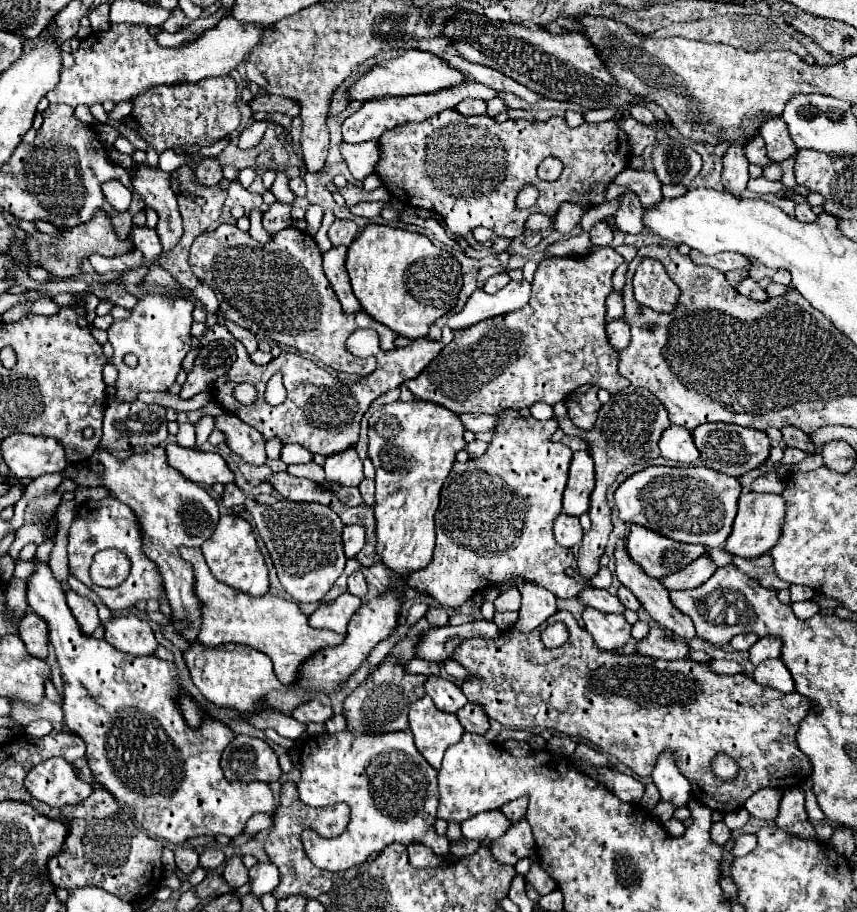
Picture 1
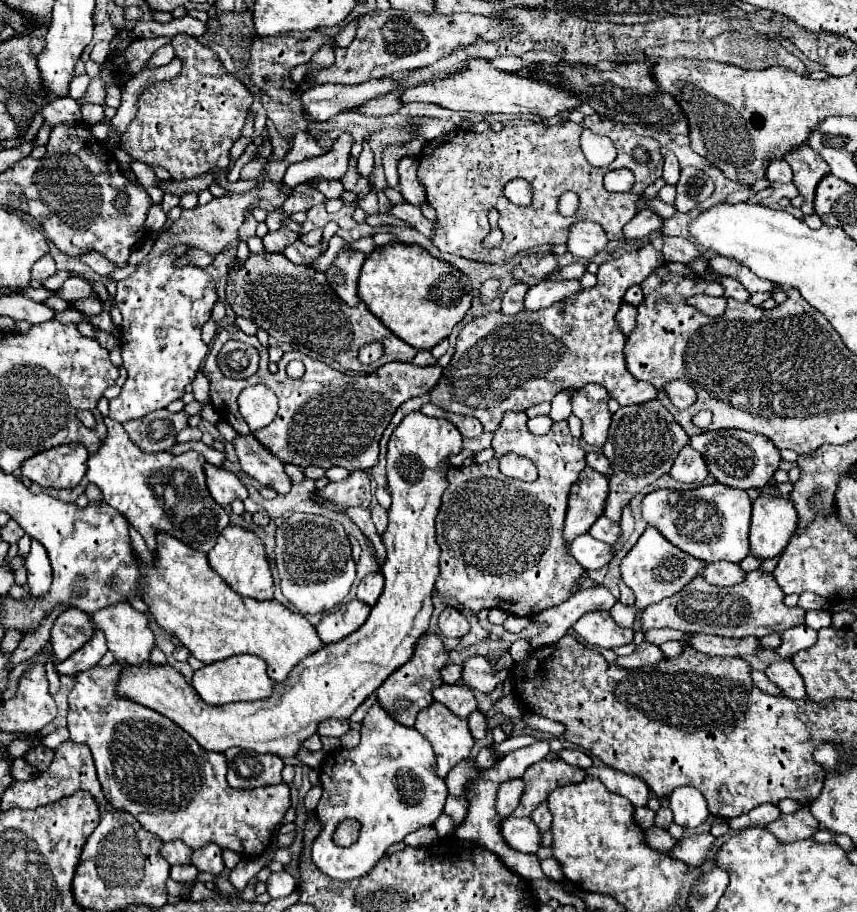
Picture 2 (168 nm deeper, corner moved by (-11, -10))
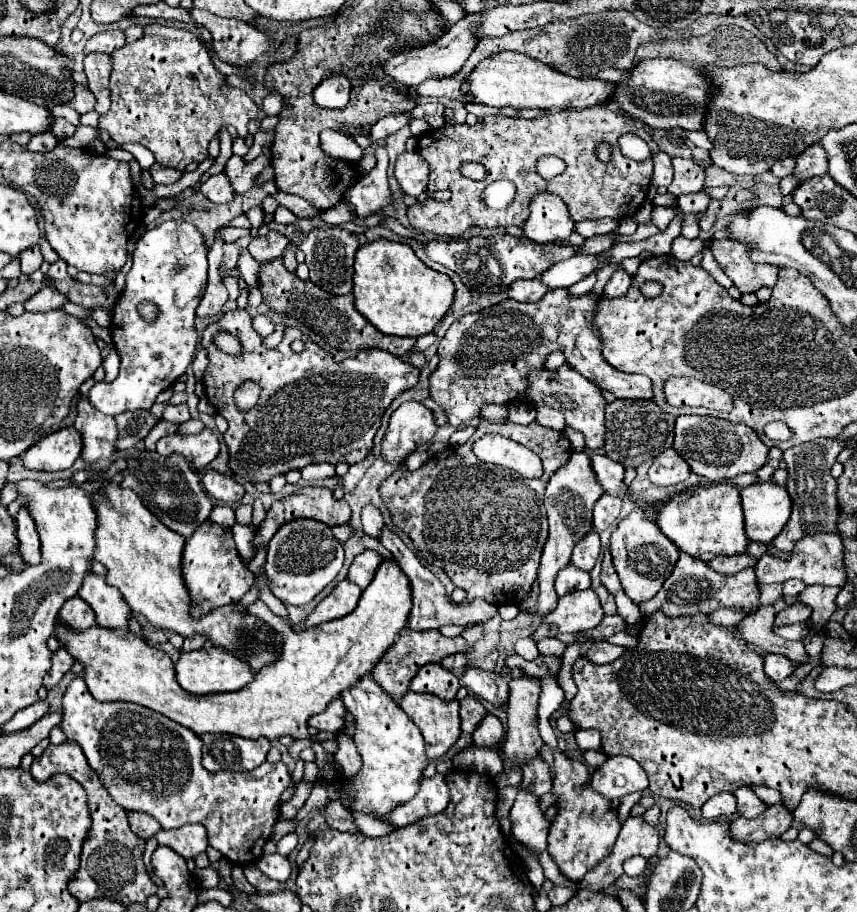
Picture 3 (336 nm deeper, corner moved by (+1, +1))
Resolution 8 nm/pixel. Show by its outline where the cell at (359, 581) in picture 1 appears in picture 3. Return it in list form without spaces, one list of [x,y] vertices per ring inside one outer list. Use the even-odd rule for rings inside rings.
[[[365,550],[363,554],[359,554],[359,556],[353,560],[347,578],[349,578],[351,582],[355,582],[359,588],[365,590],[365,588],[371,584],[371,580],[373,580],[373,576],[375,576],[375,572],[377,572],[377,568],[379,568],[381,562],[383,562],[383,558],[381,558],[379,552],[375,552],[375,550]]]

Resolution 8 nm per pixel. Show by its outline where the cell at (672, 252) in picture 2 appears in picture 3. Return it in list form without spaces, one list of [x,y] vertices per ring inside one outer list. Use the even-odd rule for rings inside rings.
[[[709,248],[703,250],[703,262],[701,262],[701,266],[703,266],[723,288],[731,288],[731,286],[733,286],[733,282],[723,274],[723,270],[719,268],[719,264],[715,262],[715,258],[713,258],[713,254],[711,254]]]

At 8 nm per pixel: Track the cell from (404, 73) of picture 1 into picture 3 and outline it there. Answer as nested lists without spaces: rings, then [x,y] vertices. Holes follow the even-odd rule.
[[[501,52],[491,58],[485,58],[469,74],[467,84],[473,102],[495,106],[495,108],[511,106],[511,108],[539,108],[539,110],[551,110],[551,108],[583,110],[611,100],[615,92],[613,82],[605,82],[597,78],[587,78],[587,80],[571,78],[539,60],[527,58],[525,54],[517,54],[517,52]]]

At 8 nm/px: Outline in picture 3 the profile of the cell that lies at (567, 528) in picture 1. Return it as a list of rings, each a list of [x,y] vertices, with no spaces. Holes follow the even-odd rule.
[[[589,532],[575,548],[573,548],[573,556],[571,556],[571,564],[585,570],[585,572],[591,572],[597,558],[599,558],[599,552],[601,552],[601,542],[599,542],[599,534],[597,532]]]

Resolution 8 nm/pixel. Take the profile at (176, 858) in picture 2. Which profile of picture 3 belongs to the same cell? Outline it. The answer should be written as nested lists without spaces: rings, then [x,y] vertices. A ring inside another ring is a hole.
[[[127,812],[127,818],[129,818],[129,824],[131,824],[131,830],[137,836],[145,838],[145,840],[149,836],[155,836],[159,832],[159,828],[161,828],[161,824],[153,816],[149,816],[145,812]]]

